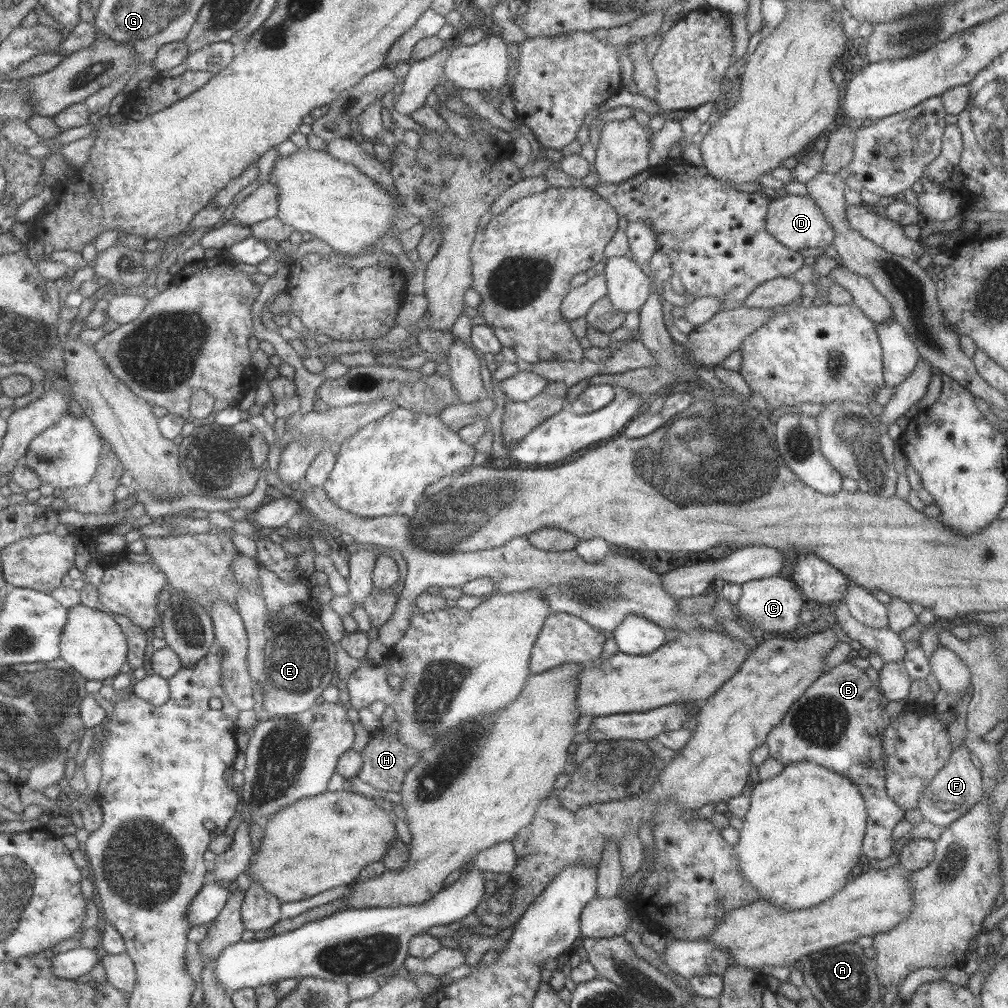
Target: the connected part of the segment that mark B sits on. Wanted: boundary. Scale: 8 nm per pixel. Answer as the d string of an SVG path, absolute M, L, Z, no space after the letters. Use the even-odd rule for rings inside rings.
M848 658L828 672L821 673L786 710L781 722L767 733L765 739L769 757L781 765L813 762L849 778L857 786L866 810L862 854L867 859L884 861L893 847L891 831L904 818L904 810L887 797L885 791L881 735L890 721L885 711L888 701L875 688L865 670L853 666ZM863 759L867 759L869 765L863 765Z

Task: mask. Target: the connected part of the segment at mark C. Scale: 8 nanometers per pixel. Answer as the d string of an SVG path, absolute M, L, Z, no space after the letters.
M779 575L747 580L740 584L742 591L740 599L734 605L738 621L742 624L747 619L760 628L765 636L768 632L780 635L782 632L793 630L799 623L799 608L804 605L805 597L793 581Z

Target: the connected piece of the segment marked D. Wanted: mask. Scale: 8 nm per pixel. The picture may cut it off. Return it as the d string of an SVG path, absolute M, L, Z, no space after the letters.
M802 196L771 199L765 215L765 230L779 244L797 252L801 248L825 249L832 244L834 239L833 227L823 216L820 206L817 206L809 197Z

